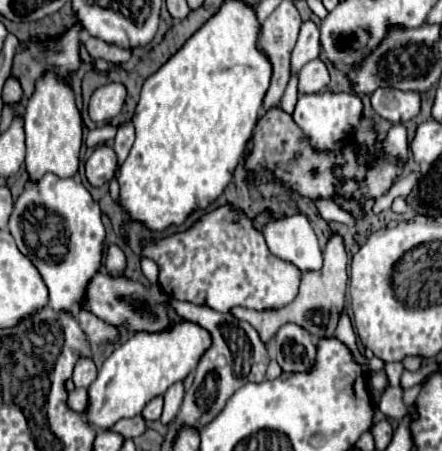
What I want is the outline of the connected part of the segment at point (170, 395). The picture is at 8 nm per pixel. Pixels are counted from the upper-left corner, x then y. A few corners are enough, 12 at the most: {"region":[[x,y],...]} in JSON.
{"region":[[182,381],[164,393],[162,423],[170,423],[176,417],[184,385]]}

